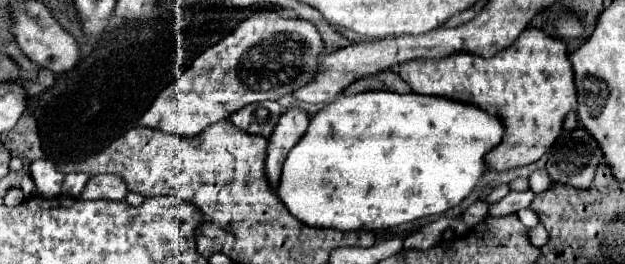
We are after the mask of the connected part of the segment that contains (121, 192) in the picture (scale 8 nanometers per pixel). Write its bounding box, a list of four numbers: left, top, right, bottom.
[81,174,127,200]

